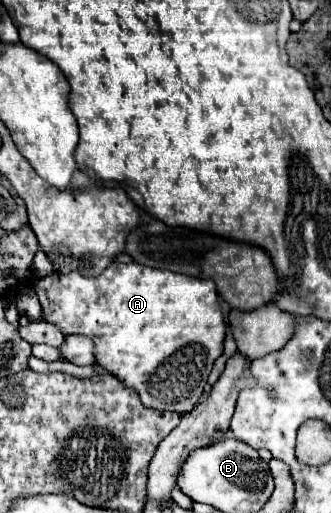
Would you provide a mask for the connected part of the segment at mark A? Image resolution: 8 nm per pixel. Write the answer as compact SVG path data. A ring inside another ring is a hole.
M113 262L95 278L85 278L79 272L53 272L37 280L35 294L41 302L43 322L61 328L63 334L83 334L91 338L97 364L123 382L123 386L137 390L143 406L149 406L151 410L185 414L191 412L197 402L201 402L207 376L213 368L213 362L223 354L225 340L225 318L213 280L189 278L185 274L155 270L135 262ZM177 350L179 358L171 358Z

